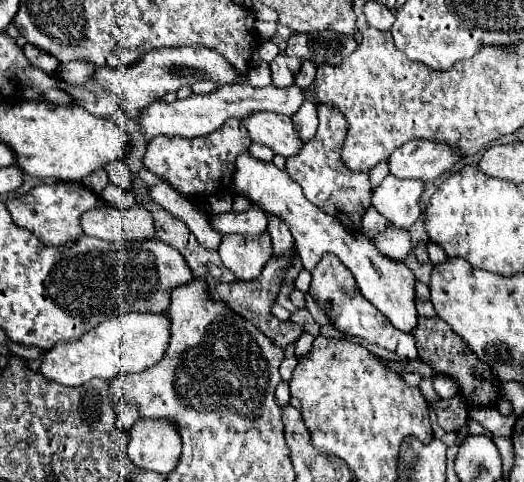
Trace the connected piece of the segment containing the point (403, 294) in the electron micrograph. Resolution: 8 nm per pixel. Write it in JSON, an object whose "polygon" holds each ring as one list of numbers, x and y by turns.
{"polygon":[[249,153,239,155,235,161,235,175,233,175,233,189,251,199,257,201,261,207,265,207,269,213,281,217,287,221,292,236,295,240,296,250,305,269,313,269,315,263,319,263,321,255,333,253,337,255,343,265,353,273,357,279,357,285,365,299,369,299,397,329,411,333,417,325,417,309,415,309,415,277,413,273,401,263,387,259,371,241,367,241,361,233,349,231,341,225,337,217,331,217,317,205,313,205,301,191,301,187,289,179,289,175,281,169,277,169,273,163,259,161,251,157]]}

